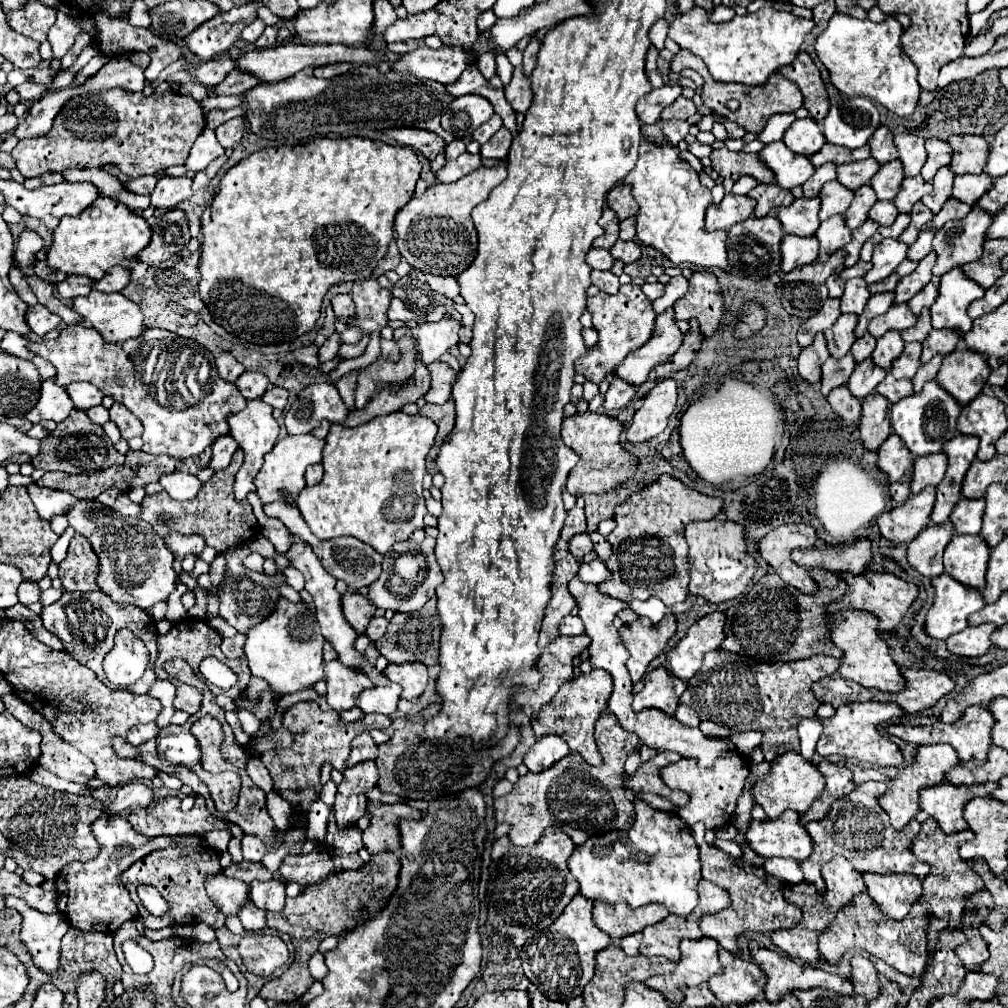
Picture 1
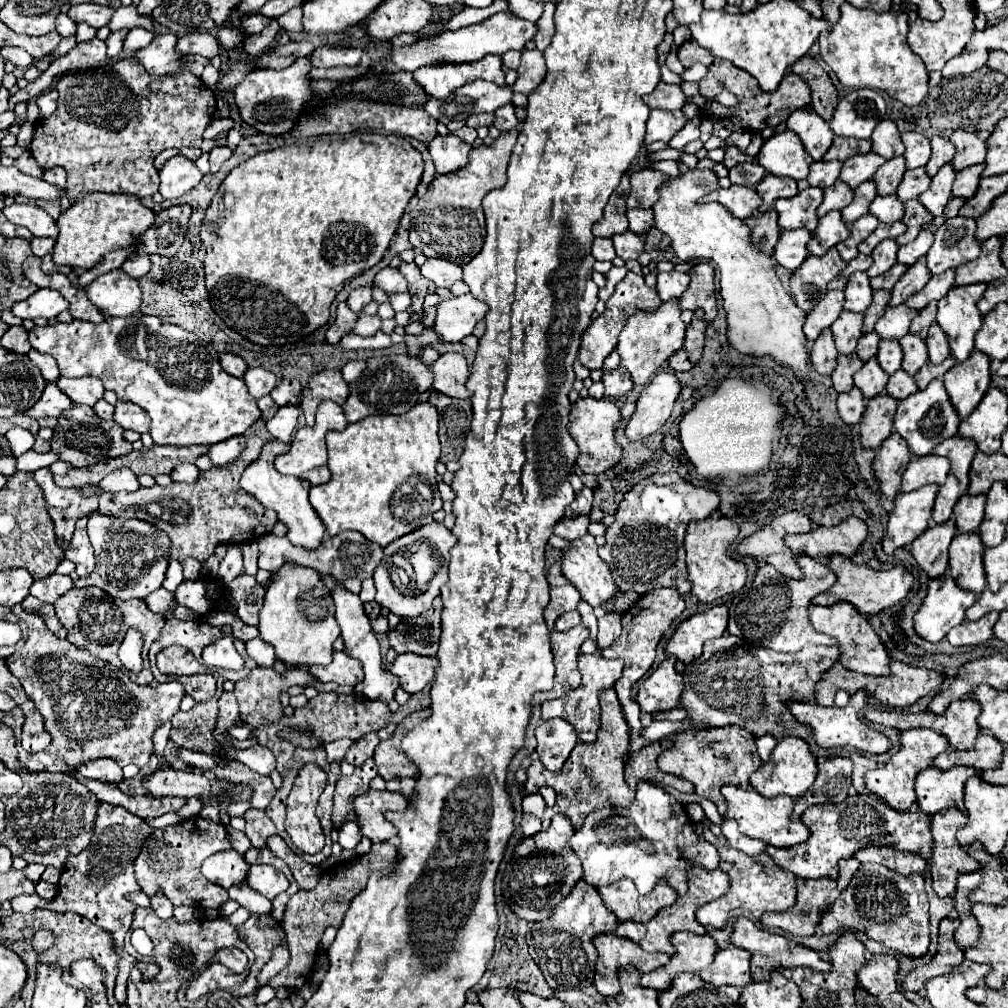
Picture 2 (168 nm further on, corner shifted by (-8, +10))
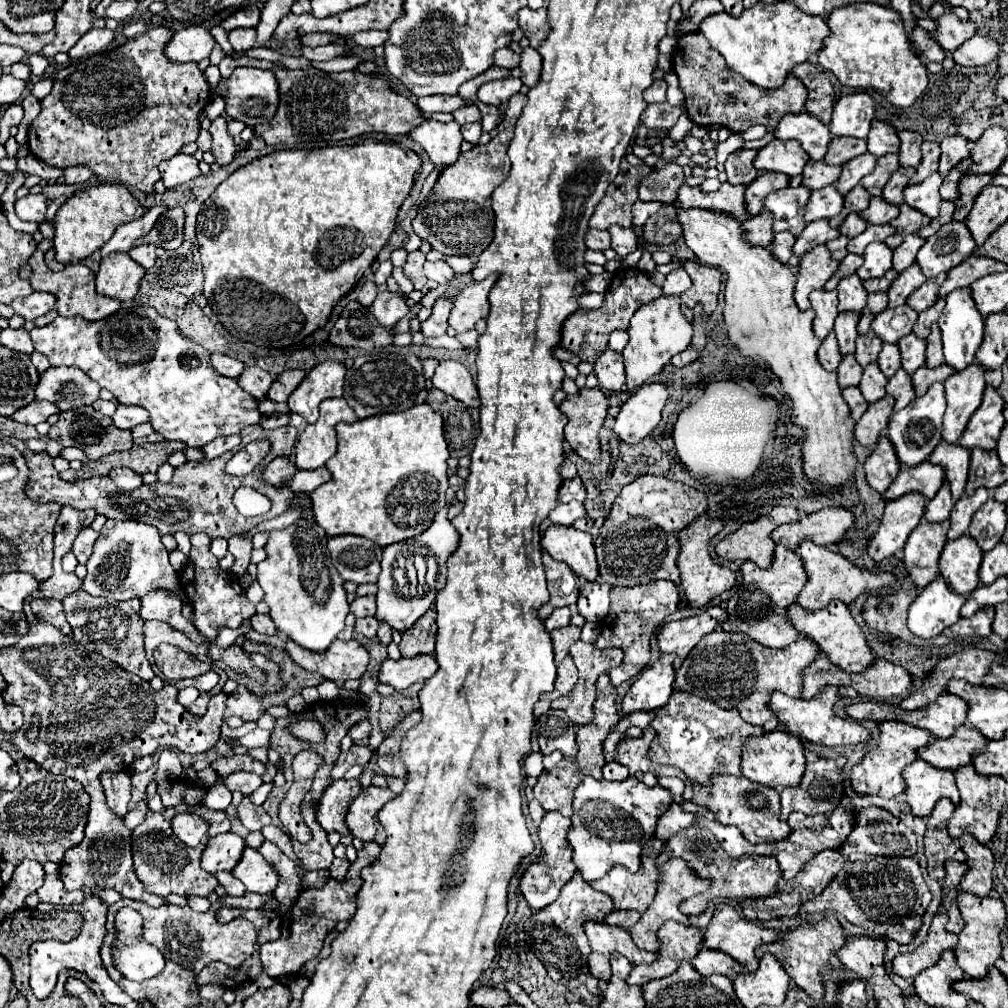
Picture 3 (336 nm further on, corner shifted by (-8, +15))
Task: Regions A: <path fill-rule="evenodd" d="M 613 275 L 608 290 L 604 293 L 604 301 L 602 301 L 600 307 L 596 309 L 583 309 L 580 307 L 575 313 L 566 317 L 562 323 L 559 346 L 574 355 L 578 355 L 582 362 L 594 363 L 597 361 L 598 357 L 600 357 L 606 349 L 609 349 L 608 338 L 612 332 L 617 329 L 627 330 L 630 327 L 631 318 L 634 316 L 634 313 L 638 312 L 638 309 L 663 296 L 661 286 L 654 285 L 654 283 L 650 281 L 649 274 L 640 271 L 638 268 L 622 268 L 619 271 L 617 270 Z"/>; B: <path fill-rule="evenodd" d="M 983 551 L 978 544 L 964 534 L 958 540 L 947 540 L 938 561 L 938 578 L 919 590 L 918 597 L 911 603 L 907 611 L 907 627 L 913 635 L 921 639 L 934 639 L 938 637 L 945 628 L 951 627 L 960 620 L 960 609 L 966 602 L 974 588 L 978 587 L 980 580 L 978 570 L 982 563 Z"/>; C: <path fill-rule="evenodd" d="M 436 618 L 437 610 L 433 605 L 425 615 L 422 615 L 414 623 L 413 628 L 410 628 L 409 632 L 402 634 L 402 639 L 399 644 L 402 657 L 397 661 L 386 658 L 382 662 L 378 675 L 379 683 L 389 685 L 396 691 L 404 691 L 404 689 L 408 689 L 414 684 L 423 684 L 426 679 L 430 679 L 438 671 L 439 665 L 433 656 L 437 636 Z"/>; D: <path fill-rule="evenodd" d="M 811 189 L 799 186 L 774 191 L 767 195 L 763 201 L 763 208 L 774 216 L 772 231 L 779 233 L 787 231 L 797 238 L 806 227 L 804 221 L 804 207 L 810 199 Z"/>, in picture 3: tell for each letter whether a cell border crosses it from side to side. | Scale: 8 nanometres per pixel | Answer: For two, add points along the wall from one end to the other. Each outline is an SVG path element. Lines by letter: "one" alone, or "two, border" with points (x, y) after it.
A: one
B: two, border (939, 576), (956, 593), (966, 596)
C: two, border (432, 655), (420, 653), (412, 657), (402, 657)
D: one

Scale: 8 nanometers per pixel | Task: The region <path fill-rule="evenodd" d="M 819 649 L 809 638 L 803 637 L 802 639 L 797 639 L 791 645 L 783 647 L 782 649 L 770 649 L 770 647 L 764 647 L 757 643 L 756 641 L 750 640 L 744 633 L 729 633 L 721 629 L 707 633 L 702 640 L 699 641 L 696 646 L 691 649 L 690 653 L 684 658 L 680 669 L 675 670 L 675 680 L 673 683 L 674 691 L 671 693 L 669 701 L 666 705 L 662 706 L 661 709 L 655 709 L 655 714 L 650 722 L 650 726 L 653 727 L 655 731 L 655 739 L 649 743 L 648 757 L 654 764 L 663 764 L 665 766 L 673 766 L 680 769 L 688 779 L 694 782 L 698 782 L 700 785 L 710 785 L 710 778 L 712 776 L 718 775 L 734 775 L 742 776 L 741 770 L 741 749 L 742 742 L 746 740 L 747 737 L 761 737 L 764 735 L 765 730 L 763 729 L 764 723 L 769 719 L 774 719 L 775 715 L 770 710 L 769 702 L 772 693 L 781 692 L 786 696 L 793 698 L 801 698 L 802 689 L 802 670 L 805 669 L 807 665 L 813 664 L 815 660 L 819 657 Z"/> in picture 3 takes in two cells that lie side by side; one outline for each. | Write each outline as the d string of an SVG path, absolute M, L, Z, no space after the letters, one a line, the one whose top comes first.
M717 629L702 637L702 640L687 654L680 669L675 670L673 686L687 693L698 694L698 697L706 698L720 708L737 709L747 723L763 726L769 719L775 718L769 706L772 693L781 692L786 696L801 698L802 670L807 665L813 664L819 655L818 647L809 638L797 639L782 649L770 649L750 640L744 633L729 633Z
M675 687L666 705L655 709L650 726L655 731L655 739L649 743L648 749L651 762L678 768L689 780L700 785L710 785L712 776L742 776L742 742L747 737L761 737L765 733L762 726L744 721L737 709L720 708L698 694Z

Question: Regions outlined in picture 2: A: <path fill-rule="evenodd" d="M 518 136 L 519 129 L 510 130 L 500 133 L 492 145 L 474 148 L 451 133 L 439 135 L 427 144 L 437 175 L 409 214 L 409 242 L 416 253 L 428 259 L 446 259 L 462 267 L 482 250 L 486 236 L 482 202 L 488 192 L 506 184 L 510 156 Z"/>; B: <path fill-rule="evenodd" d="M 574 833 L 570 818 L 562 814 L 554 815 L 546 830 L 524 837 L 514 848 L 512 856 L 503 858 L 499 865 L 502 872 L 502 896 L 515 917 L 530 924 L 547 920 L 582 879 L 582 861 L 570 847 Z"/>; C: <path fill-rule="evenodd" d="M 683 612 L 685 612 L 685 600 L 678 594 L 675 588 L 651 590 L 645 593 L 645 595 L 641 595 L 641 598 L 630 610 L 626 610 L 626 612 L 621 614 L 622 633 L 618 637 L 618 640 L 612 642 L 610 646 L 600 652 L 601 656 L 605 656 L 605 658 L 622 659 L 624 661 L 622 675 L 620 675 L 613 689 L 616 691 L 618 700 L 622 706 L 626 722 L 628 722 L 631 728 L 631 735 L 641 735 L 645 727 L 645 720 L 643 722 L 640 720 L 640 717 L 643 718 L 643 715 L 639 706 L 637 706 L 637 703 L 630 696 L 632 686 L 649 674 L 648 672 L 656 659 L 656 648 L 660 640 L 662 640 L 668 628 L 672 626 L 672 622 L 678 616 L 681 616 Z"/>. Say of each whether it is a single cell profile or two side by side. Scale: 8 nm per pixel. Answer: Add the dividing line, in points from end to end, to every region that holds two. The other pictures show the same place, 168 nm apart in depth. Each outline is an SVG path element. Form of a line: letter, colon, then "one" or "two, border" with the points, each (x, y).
A: two, border (474, 148), (469, 153), (468, 164), (464, 168), (437, 175)
B: one
C: one

